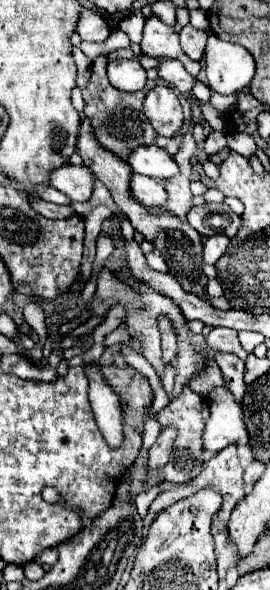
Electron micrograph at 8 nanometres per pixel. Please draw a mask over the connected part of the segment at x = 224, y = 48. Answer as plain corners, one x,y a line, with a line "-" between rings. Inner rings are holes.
214,33
208,35
204,53
208,87
220,95
230,95
246,89
254,77
254,59
244,47
218,39

